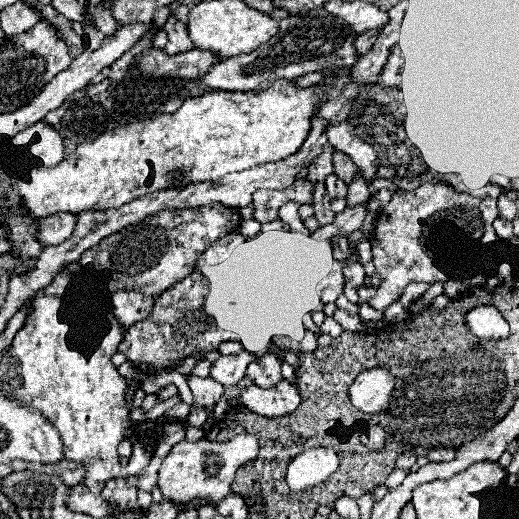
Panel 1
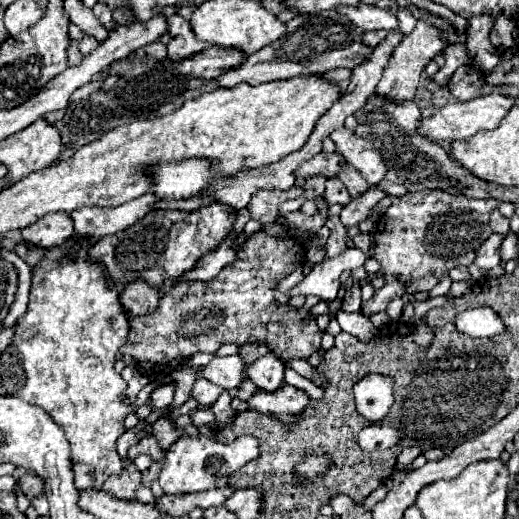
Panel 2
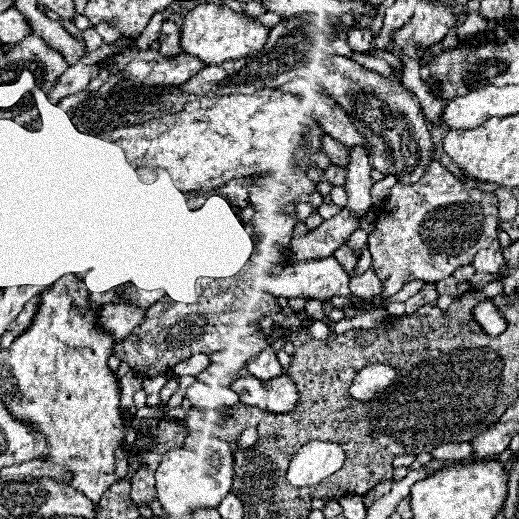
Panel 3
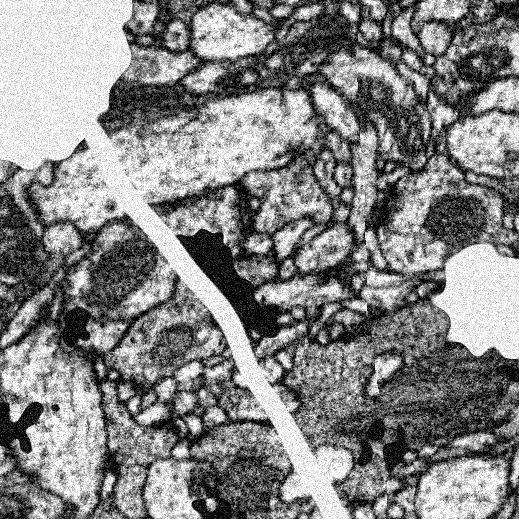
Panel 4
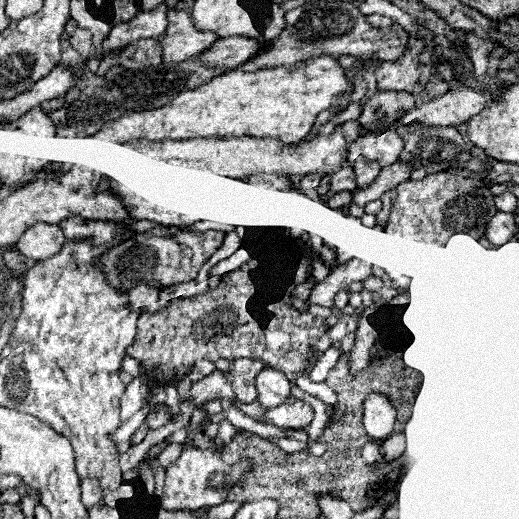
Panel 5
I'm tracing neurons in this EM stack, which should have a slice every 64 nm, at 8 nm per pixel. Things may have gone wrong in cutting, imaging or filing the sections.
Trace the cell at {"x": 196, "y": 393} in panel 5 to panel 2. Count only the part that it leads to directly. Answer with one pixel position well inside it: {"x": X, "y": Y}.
{"x": 227, "y": 372}

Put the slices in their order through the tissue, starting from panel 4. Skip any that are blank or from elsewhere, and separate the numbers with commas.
4, 3, 1, 2, 5

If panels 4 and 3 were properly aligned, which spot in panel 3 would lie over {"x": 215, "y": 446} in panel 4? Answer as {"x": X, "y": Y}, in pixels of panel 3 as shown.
{"x": 224, "y": 429}

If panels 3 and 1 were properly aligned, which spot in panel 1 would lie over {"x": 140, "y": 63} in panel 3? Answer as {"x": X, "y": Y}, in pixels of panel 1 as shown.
{"x": 141, "y": 59}

